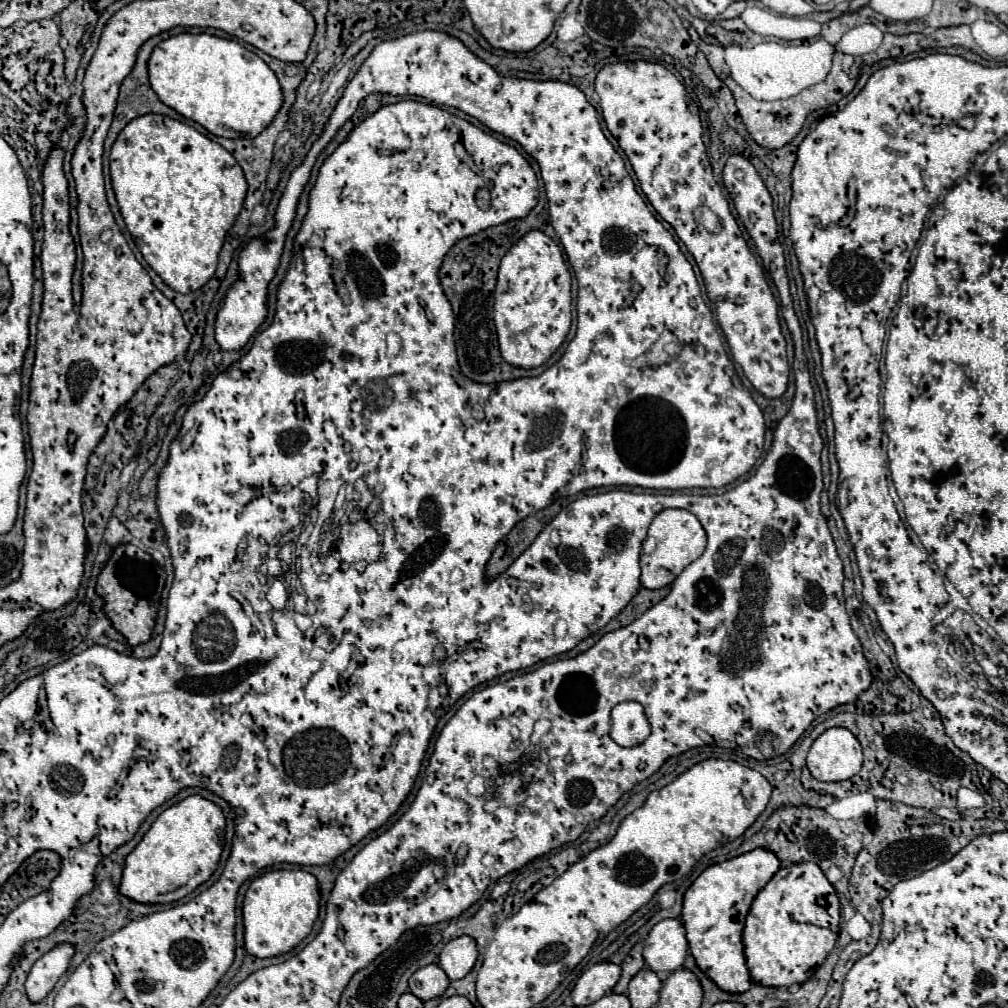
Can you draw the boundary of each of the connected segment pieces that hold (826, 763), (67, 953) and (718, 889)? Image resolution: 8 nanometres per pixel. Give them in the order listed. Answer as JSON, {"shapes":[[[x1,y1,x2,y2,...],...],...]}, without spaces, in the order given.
{"shapes":[[[828,728,814,740,806,764,816,780,848,780,862,768,862,746,848,728]],[[64,942,46,952,40,960,36,960,26,980,26,992,32,1002,40,1002,42,998,46,998,46,994,56,986,60,976,68,970,72,956,74,946]],[[754,848,752,852,708,866,684,894,682,922,690,950,700,970,706,972,724,992,746,992,750,988,750,972,746,966,742,942,744,920,752,900,780,866,782,864,774,852]]]}

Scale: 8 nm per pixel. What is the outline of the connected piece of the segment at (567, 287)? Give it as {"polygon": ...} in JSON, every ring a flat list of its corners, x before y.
{"polygon":[[528,232,504,256,494,290,494,324,504,360,518,368,542,366,564,342,572,324,572,276,558,244,544,232]]}

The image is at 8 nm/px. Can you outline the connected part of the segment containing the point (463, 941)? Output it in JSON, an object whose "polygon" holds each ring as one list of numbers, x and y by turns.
{"polygon":[[460,936,460,938,450,940,442,948,440,966,448,974,450,980,460,980,472,970,476,956,478,956,476,940,470,936]]}

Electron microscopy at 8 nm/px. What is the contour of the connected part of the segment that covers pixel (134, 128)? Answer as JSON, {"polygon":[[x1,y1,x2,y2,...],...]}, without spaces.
{"polygon":[[144,114,118,134,110,152,110,178,124,222,144,260,172,290,180,294,200,290,216,272,224,236,236,222,248,190,244,172,234,156,180,120]]}

